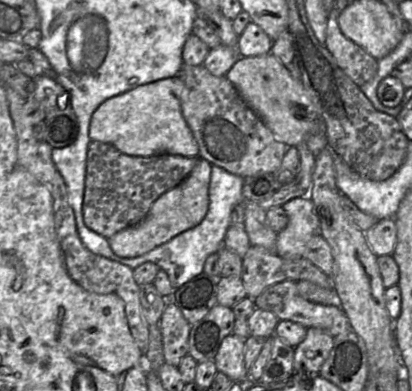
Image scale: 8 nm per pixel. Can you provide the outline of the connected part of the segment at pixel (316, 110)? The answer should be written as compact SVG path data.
M270 52L258 56L241 56L226 77L246 104L287 146L297 146L313 135L325 134L325 123L318 102L314 102L301 80L294 78L288 68Z

